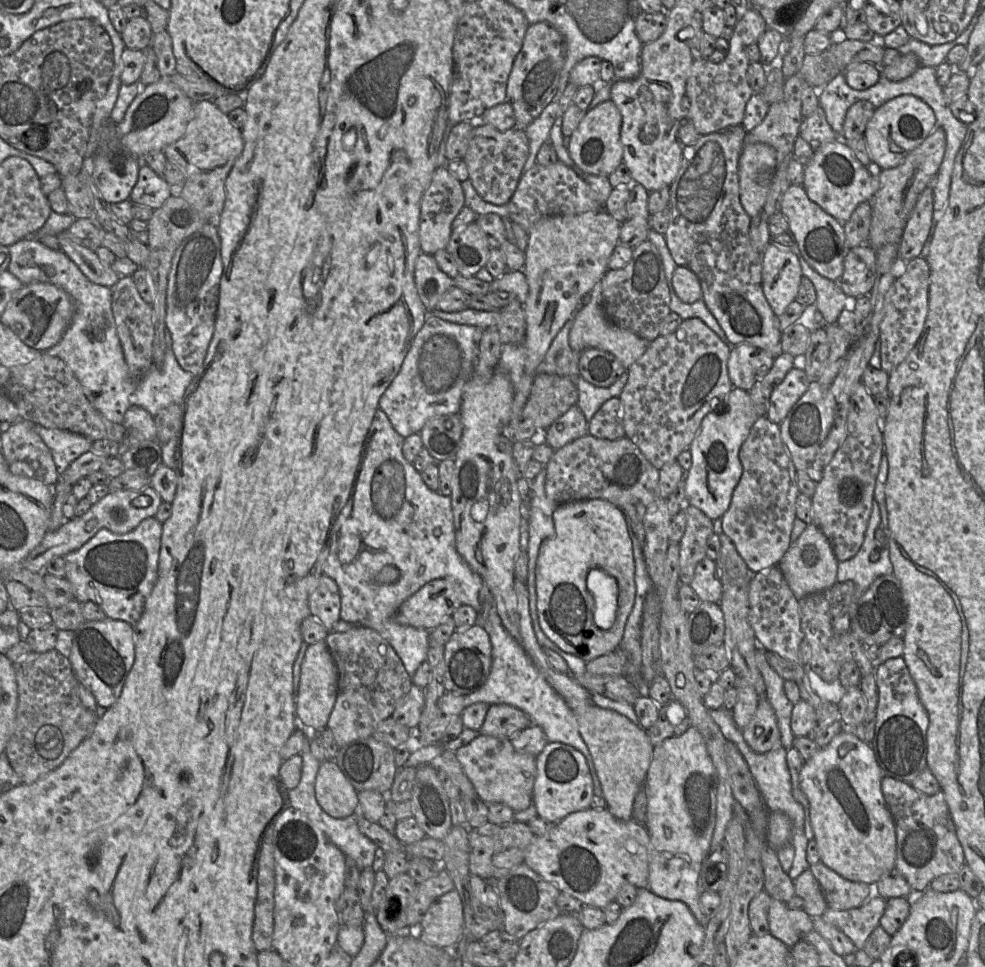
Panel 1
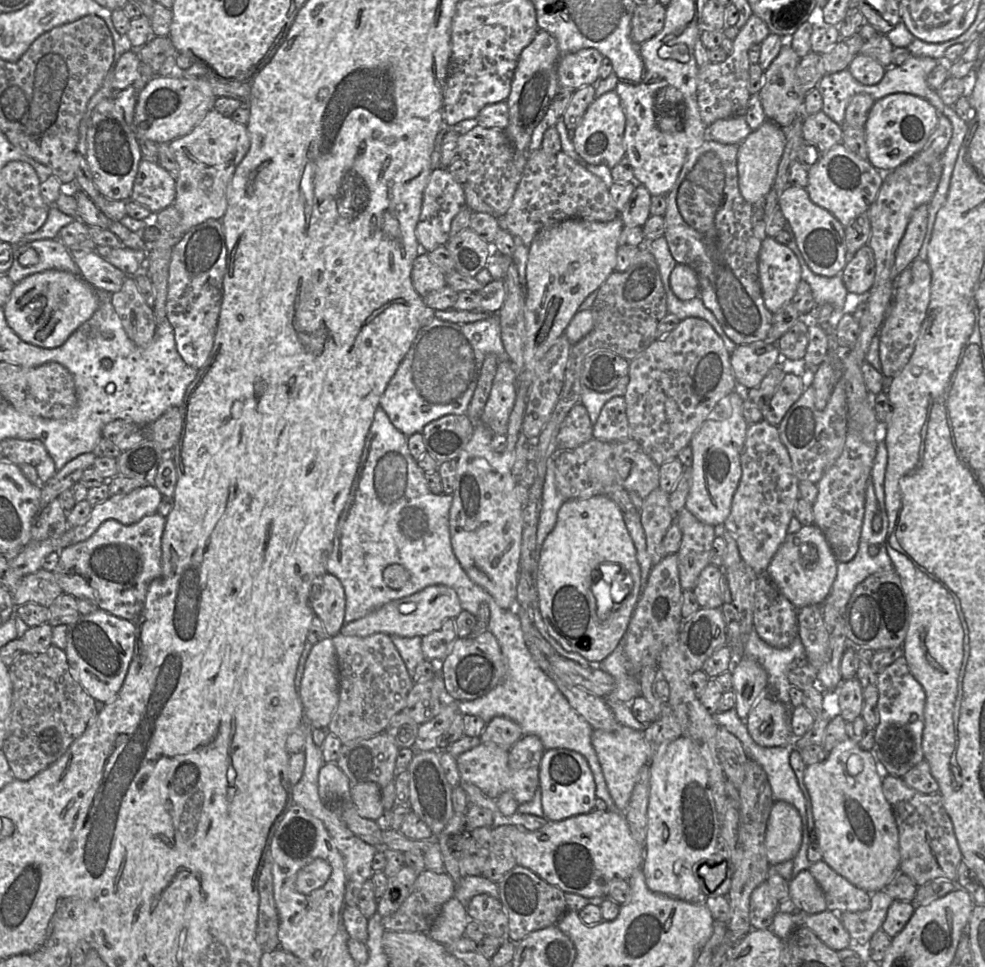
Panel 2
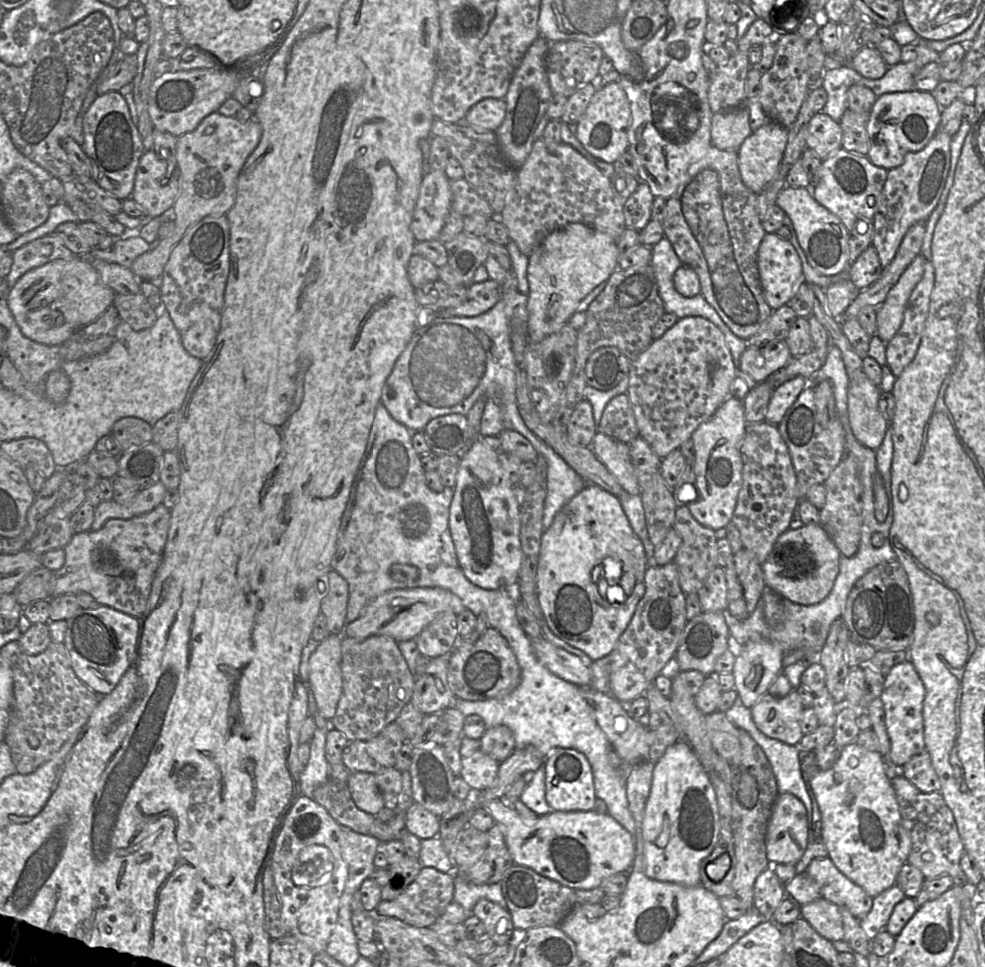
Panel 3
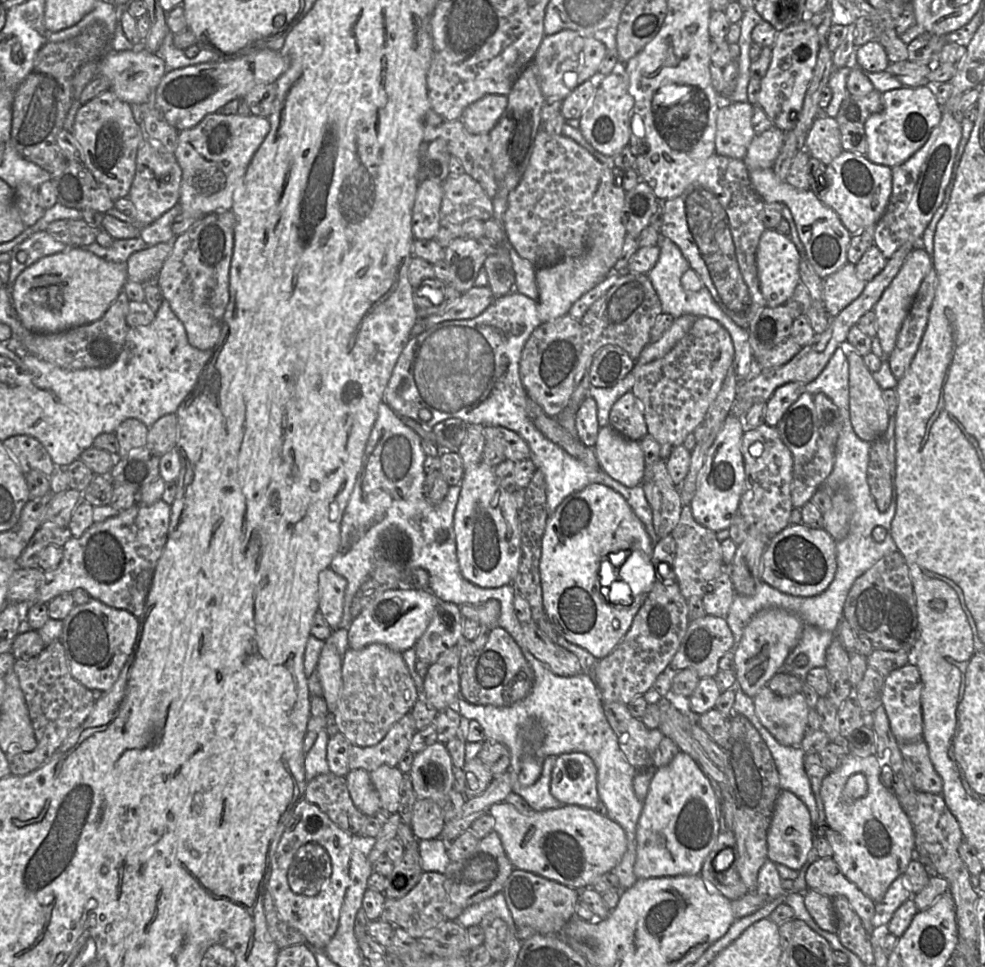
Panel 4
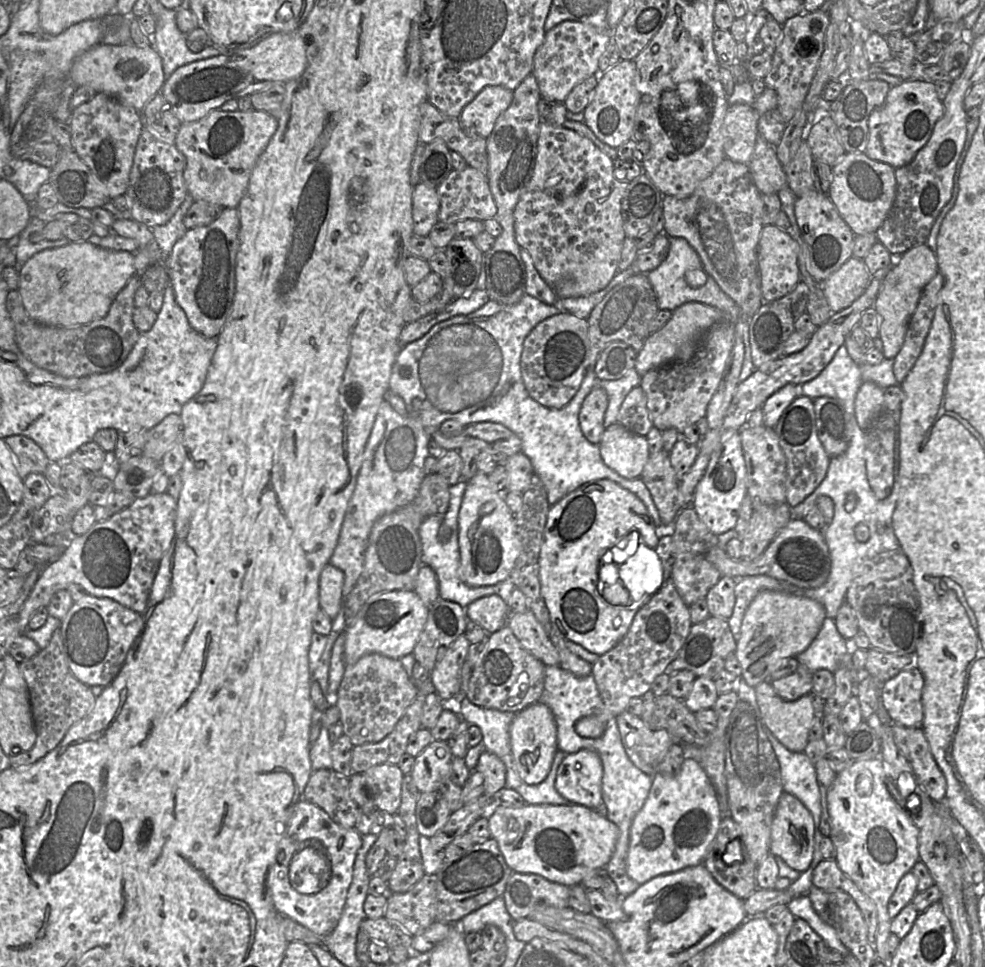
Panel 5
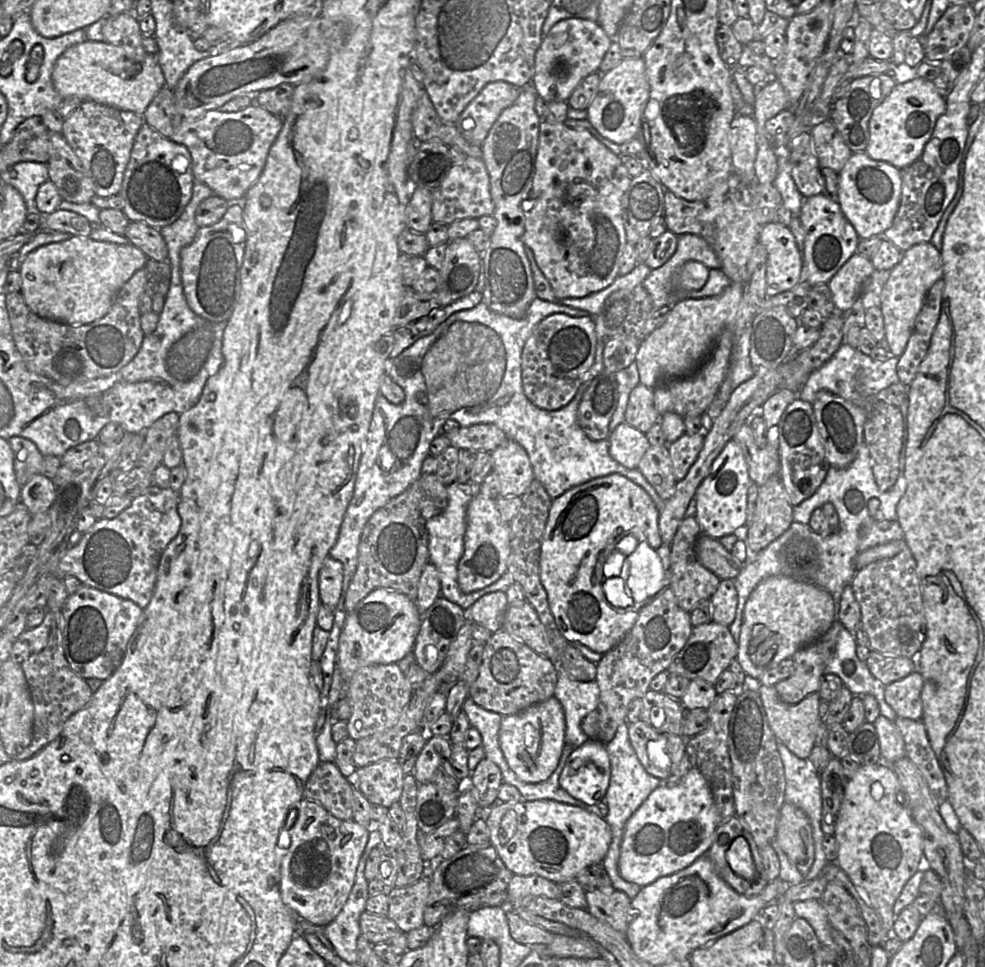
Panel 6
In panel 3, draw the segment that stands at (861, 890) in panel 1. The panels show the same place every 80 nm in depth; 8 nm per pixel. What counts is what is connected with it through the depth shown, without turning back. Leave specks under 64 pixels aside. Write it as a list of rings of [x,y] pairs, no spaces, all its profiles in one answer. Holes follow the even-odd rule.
[[[814,858],[805,871],[816,881],[824,899],[847,908],[854,917],[862,919],[871,910],[873,898],[842,874],[830,858]]]

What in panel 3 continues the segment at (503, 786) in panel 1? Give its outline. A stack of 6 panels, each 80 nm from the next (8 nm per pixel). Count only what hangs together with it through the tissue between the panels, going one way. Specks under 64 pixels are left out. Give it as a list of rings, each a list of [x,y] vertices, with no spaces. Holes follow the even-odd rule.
[[[481,751],[462,757],[461,777],[471,790],[482,791],[492,786],[497,778],[500,763]]]

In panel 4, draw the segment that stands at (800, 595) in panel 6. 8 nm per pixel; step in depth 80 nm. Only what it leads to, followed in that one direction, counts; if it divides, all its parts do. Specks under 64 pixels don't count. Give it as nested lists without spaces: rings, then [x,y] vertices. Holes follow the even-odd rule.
[[[765,609],[751,618],[734,648],[737,685],[747,696],[754,698],[781,669],[789,653],[798,644],[803,629],[804,623],[795,614],[783,609]]]

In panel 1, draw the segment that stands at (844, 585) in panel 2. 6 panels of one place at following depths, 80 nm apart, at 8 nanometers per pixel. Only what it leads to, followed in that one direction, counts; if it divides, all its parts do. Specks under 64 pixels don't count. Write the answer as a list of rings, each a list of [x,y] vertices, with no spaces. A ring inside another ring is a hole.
[[[874,500],[865,538],[860,550],[853,558],[838,562],[837,582],[850,580],[855,583],[855,592],[852,597],[854,604],[857,603],[876,578],[882,575],[893,575],[889,548],[881,550],[878,561],[872,562],[869,559],[870,553],[875,548],[875,531],[880,526],[881,520],[879,504]]]

